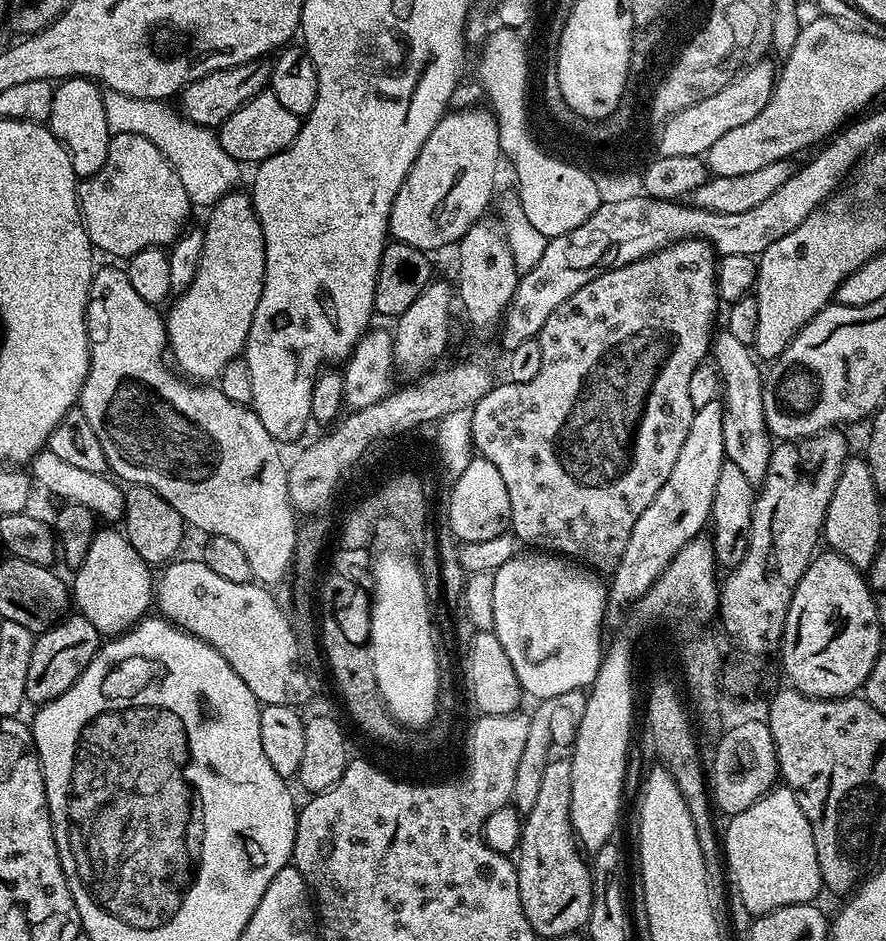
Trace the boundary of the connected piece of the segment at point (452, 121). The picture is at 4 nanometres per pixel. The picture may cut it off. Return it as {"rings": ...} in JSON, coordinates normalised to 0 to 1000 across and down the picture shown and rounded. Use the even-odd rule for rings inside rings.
{"rings":[[[524,115],[520,119],[502,119],[494,134],[485,138],[485,147],[476,151],[476,159],[472,159],[472,168],[467,168],[467,176],[463,176],[445,210],[438,228],[441,254],[448,259],[467,261],[484,270],[491,269],[491,264],[501,264],[505,259],[514,260],[530,244],[530,240],[535,240],[550,226],[546,224],[550,223],[551,216],[555,213],[555,203],[560,200],[560,177],[564,170],[567,174],[564,135],[554,118]]]}

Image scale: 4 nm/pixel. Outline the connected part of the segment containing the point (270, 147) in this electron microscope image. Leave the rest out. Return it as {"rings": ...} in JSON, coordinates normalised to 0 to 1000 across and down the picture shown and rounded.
{"rings":[[[299,96],[255,124],[252,132],[247,133],[246,143],[251,158],[260,168],[275,176],[288,176],[295,170],[326,157],[339,141],[340,131],[340,124],[327,121],[327,117],[323,117],[323,113],[309,104],[306,96]]]}

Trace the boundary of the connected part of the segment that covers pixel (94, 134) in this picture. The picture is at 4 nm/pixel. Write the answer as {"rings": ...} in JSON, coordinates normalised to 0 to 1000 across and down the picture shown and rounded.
{"rings":[[[94,81],[67,86],[59,99],[61,108],[56,108],[52,135],[63,143],[74,164],[79,164],[79,176],[84,176],[86,188],[105,187],[115,179],[115,172],[120,172],[120,159],[124,159],[128,147],[122,139],[117,100],[103,84]]]}

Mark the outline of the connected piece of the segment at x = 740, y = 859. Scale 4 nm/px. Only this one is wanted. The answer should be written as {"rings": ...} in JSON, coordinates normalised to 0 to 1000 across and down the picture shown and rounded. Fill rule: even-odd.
{"rings":[[[887,835],[872,836],[870,842],[851,857],[837,861],[837,865],[825,868],[821,872],[822,881],[815,884],[815,910],[819,915],[819,927],[824,939],[831,943],[835,956],[850,974],[874,968],[875,965],[893,961],[915,961],[928,948],[928,936],[923,925],[923,903],[919,903],[919,886],[914,882],[914,874],[910,874],[910,865],[905,865],[905,857],[901,857],[901,848]]]}

